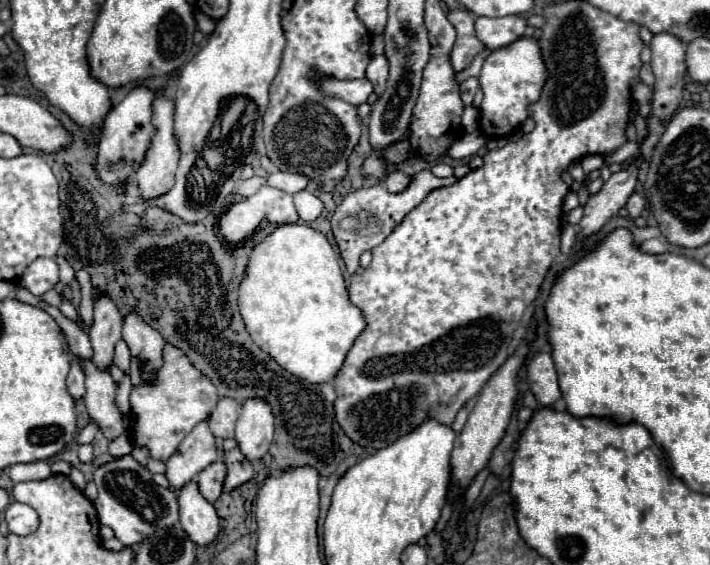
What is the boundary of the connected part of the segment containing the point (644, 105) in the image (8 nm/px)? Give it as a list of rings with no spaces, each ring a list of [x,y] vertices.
[[[639,82],[633,88],[633,100],[637,100],[641,104],[641,108],[639,108],[641,116],[647,116],[647,112],[649,112],[649,98],[651,98],[651,88],[645,86],[643,82]]]

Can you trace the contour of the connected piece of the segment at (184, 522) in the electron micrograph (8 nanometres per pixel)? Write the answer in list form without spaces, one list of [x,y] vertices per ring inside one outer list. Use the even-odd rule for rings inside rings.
[[[195,482],[181,488],[179,494],[179,524],[197,546],[209,546],[219,534],[219,518],[197,490]]]

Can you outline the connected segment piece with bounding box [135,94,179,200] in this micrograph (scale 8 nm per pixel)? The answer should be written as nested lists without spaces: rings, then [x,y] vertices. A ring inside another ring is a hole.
[[[157,94],[157,98],[155,98],[153,124],[157,128],[157,132],[153,136],[153,144],[147,150],[147,156],[141,164],[141,168],[135,172],[135,184],[139,188],[141,200],[151,200],[151,198],[161,196],[163,192],[169,192],[169,188],[173,186],[173,178],[175,178],[179,150],[177,150],[177,144],[173,138],[173,102],[165,94]]]

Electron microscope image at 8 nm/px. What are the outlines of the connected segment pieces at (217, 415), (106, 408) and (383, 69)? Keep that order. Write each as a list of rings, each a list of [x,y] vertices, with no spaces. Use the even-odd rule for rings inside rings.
[[[229,398],[219,400],[219,404],[215,406],[209,418],[209,428],[219,440],[235,436],[235,422],[237,422],[239,410],[241,406],[237,400],[229,400]]]
[[[79,358],[79,360],[81,360],[81,368],[85,372],[87,412],[99,424],[103,434],[109,440],[115,440],[121,434],[125,434],[123,414],[117,410],[117,406],[113,402],[117,386],[109,372],[101,372],[101,368],[93,368],[93,360],[89,360],[89,358]]]
[[[387,56],[371,58],[371,62],[367,66],[367,78],[373,84],[377,96],[381,96],[381,92],[385,90],[387,76],[389,76],[389,60],[387,60]]]

